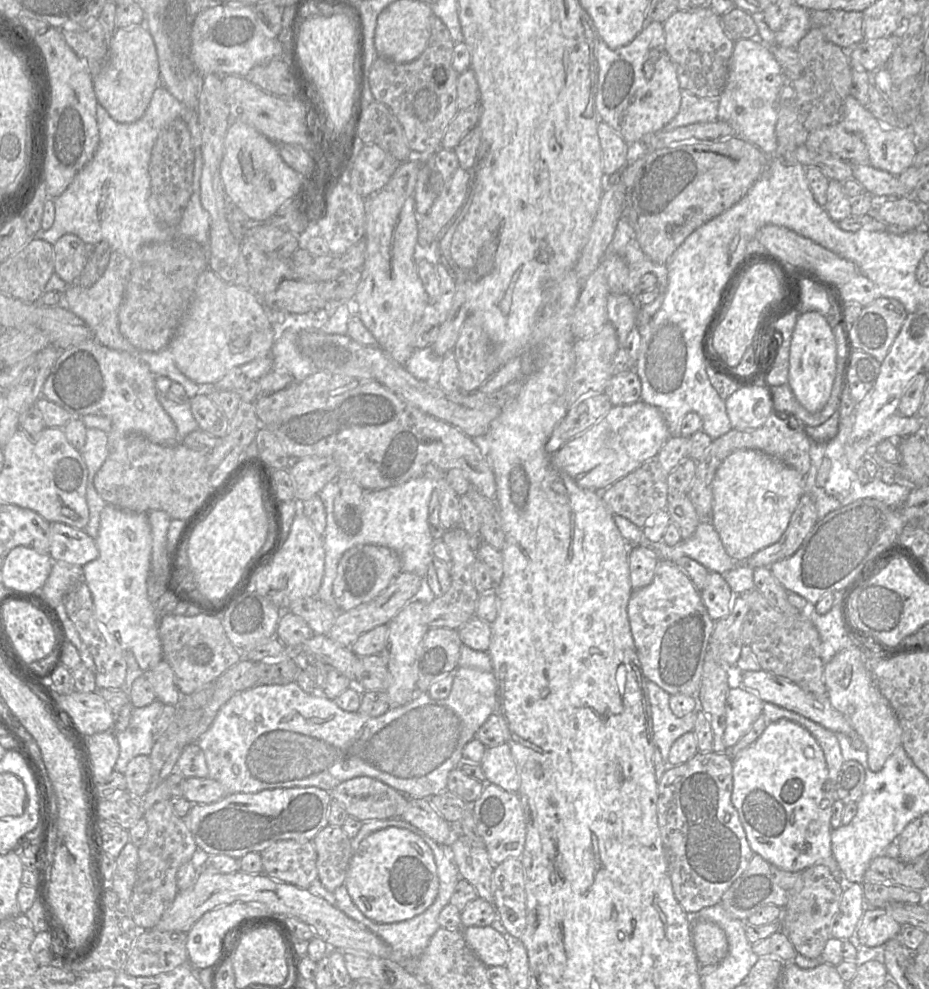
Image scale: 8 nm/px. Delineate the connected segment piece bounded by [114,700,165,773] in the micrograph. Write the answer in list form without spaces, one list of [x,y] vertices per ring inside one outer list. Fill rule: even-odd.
[[[154,701],[142,708],[135,708],[126,728],[117,733],[119,757],[114,771],[124,773],[129,761],[143,755],[149,755],[155,743],[153,727],[165,704]]]

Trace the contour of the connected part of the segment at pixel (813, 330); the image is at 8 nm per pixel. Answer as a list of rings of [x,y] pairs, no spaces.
[[[816,311],[799,313],[788,352],[788,380],[795,398],[809,412],[821,411],[827,404],[837,374],[837,345],[827,318]]]

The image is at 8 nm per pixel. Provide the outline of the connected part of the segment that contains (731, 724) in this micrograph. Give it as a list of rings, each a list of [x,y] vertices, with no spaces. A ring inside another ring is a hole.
[[[731,688],[726,700],[725,730],[722,743],[732,748],[762,715],[764,702],[755,693]]]

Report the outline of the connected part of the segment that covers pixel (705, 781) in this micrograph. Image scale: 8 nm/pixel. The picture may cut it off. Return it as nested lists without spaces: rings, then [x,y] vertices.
[[[698,752],[687,762],[669,766],[658,786],[657,817],[673,893],[688,914],[720,903],[724,893],[739,878],[755,855],[739,814],[731,801],[733,791],[733,758],[725,752]]]

